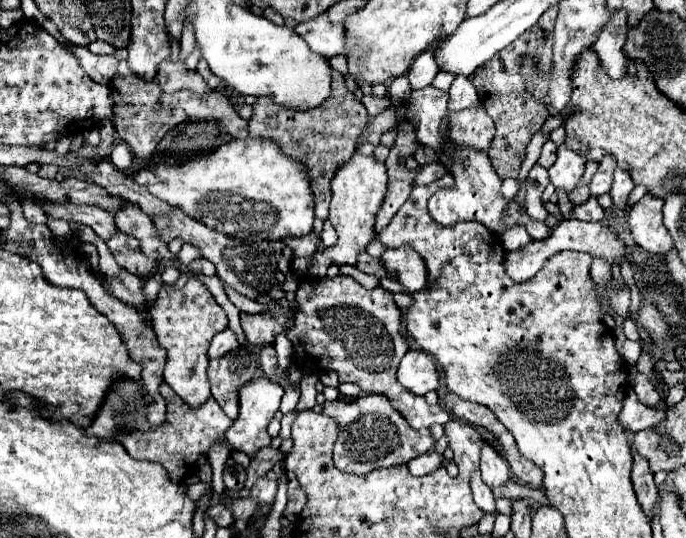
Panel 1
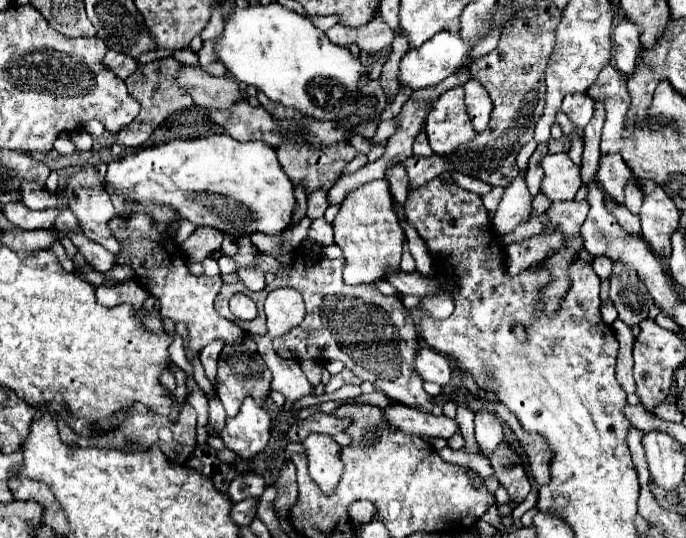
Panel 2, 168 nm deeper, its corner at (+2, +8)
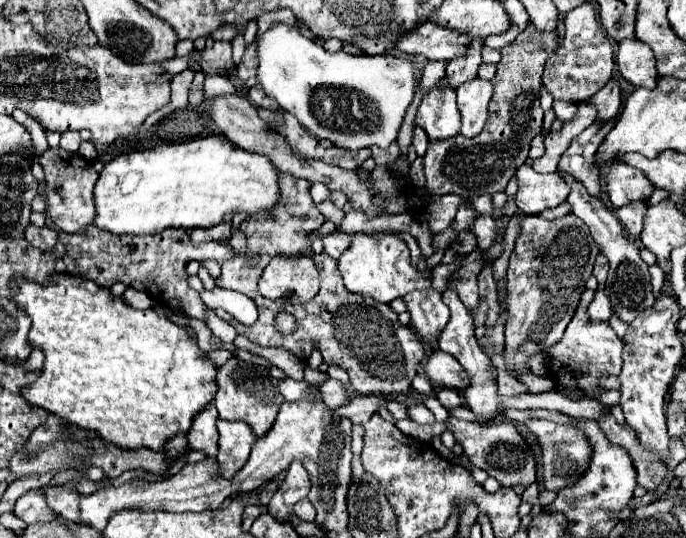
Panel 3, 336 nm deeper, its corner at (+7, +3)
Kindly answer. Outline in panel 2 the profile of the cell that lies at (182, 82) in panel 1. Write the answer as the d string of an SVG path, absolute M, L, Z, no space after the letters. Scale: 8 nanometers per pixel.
M181 66L175 74L175 84L187 90L193 102L203 108L229 108L243 98L233 78L211 76L199 66Z

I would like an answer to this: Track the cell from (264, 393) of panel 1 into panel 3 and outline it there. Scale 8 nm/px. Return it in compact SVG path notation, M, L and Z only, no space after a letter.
M218 421L220 441L218 441L217 461L219 473L226 479L231 479L248 461L250 449L256 441L252 429L242 421Z

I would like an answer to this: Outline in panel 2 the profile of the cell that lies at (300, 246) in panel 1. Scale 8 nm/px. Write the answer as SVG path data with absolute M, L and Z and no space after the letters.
M323 218L313 220L311 228L309 228L309 234L307 234L307 240L315 242L319 246L333 244L333 228L331 228L331 224L327 224Z

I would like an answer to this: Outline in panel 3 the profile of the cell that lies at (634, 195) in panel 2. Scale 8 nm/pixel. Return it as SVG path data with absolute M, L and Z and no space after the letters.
M628 203L624 207L618 207L616 217L620 219L620 223L624 225L624 229L632 235L632 237L640 237L642 229L644 229L644 215L646 215L646 205L644 203Z

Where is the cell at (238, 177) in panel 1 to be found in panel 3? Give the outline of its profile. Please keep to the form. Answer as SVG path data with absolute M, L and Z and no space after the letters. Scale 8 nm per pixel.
M222 135L162 143L104 165L96 187L94 223L114 235L162 233L168 227L214 227L230 213L254 215L276 205L278 173L264 155L248 153Z

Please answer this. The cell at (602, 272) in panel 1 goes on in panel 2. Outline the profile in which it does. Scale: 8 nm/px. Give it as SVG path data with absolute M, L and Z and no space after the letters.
M601 256L601 258L595 258L595 260L593 260L593 268L595 268L595 272L597 272L597 276L599 276L601 280L607 280L607 278L611 276L613 262L611 262L609 258Z

